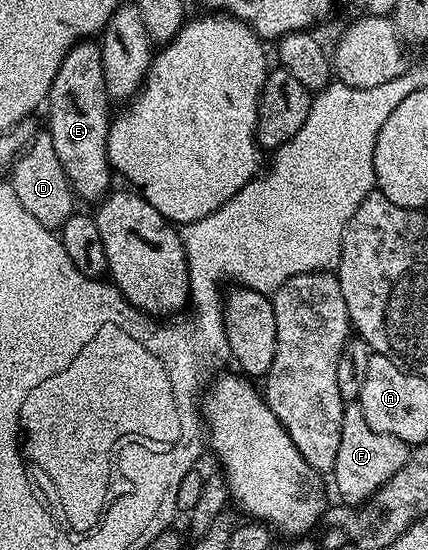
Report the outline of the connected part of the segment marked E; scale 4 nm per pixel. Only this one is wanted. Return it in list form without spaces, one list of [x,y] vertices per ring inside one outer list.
[[[92,39],[74,44],[61,59],[59,74],[51,82],[47,97],[49,125],[47,131],[53,139],[59,166],[67,174],[67,182],[73,188],[78,201],[97,202],[110,191],[109,176],[109,125],[111,123],[111,101],[105,89],[103,58],[100,43]]]

